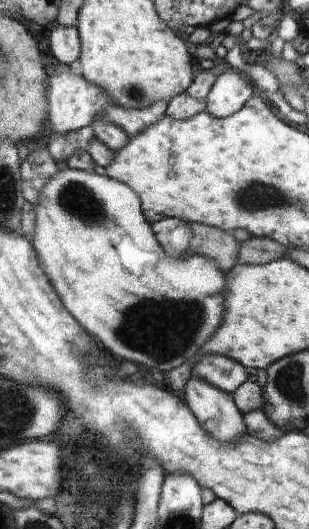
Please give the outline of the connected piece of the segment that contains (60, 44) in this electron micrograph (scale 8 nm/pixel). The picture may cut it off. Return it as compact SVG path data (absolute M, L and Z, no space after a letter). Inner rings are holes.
M57 25L47 40L49 53L61 64L76 65L81 52L78 28Z

